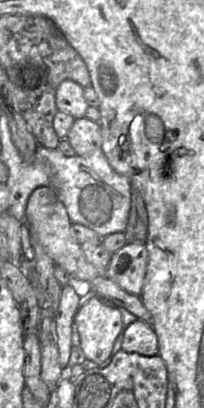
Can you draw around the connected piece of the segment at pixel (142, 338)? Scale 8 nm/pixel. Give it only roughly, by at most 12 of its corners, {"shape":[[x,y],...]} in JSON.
{"shape":[[137,319],[124,333],[122,350],[158,355],[151,323]]}

